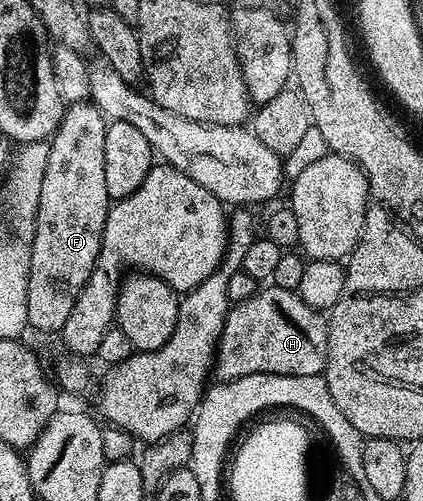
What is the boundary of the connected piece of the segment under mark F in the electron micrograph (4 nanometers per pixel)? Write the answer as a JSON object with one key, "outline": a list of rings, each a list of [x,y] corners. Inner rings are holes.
{"outline":[[[89,100],[70,103],[51,137],[43,190],[39,190],[27,282],[28,327],[60,333],[71,309],[87,286],[101,253],[103,230],[111,201],[103,167],[105,116]]]}

